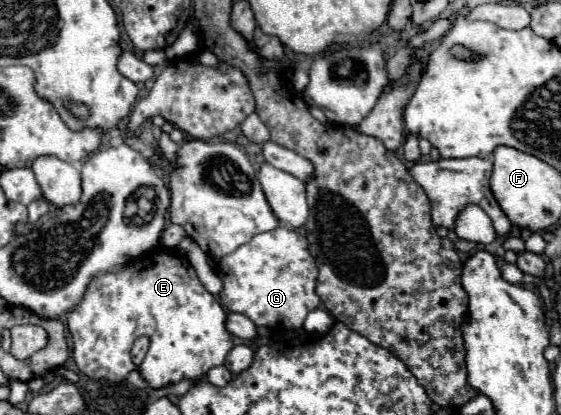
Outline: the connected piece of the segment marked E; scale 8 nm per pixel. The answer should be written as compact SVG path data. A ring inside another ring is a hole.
M149 251L149 253L145 253L137 263L131 263L131 265L123 267L123 271L111 271L111 273L105 273L105 275L93 279L93 281L89 283L89 287L87 287L83 299L79 301L79 305L67 313L67 327L69 327L71 337L73 337L73 359L75 359L75 363L77 363L77 367L79 367L81 373L85 373L87 377L91 377L91 379L95 379L95 381L99 381L99 383L117 387L117 385L121 385L121 383L125 381L125 377L127 377L131 371L139 371L139 375L147 381L149 387L159 389L159 387L167 387L167 385L179 383L181 379L193 379L193 381L203 379L211 367L223 365L227 353L233 349L233 335L227 333L227 329L225 329L225 315L227 315L227 313L223 311L223 307L219 305L219 301L201 285L201 281L199 281L199 277L197 277L195 269L191 267L191 263L189 263L185 257L181 257L181 255L177 255L177 253L169 253L169 251ZM141 335L149 337L149 351L147 351L143 363L141 363L141 365L135 365L135 363L131 361L131 353L129 353L129 351L131 351L135 339L141 337Z

